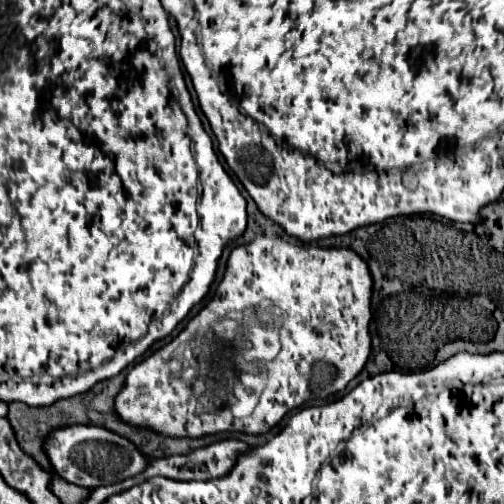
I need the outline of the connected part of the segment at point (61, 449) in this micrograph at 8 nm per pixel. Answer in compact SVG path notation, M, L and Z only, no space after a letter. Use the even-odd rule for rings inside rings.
M66 426L54 430L50 436L42 440L42 450L50 462L50 468L56 476L62 480L82 486L82 488L98 488L116 484L120 480L126 480L130 476L140 474L148 458L140 454L140 450L128 442L126 438L108 432L98 426Z

